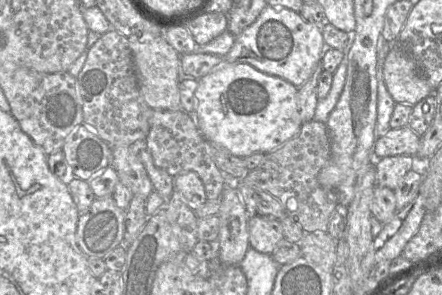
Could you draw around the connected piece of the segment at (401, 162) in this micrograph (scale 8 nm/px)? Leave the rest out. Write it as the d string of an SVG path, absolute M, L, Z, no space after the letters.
M397 155L375 159L376 185L395 190L405 175L416 167L414 156Z

